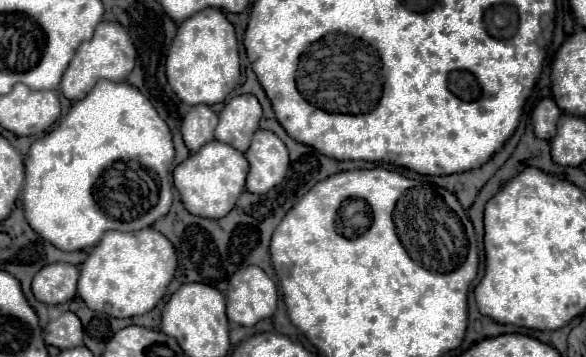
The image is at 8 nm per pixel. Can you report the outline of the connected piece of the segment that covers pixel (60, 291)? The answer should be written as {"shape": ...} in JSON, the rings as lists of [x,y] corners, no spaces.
{"shape":[[[48,264],[32,280],[32,292],[38,302],[64,304],[76,296],[78,266],[72,264]]]}

